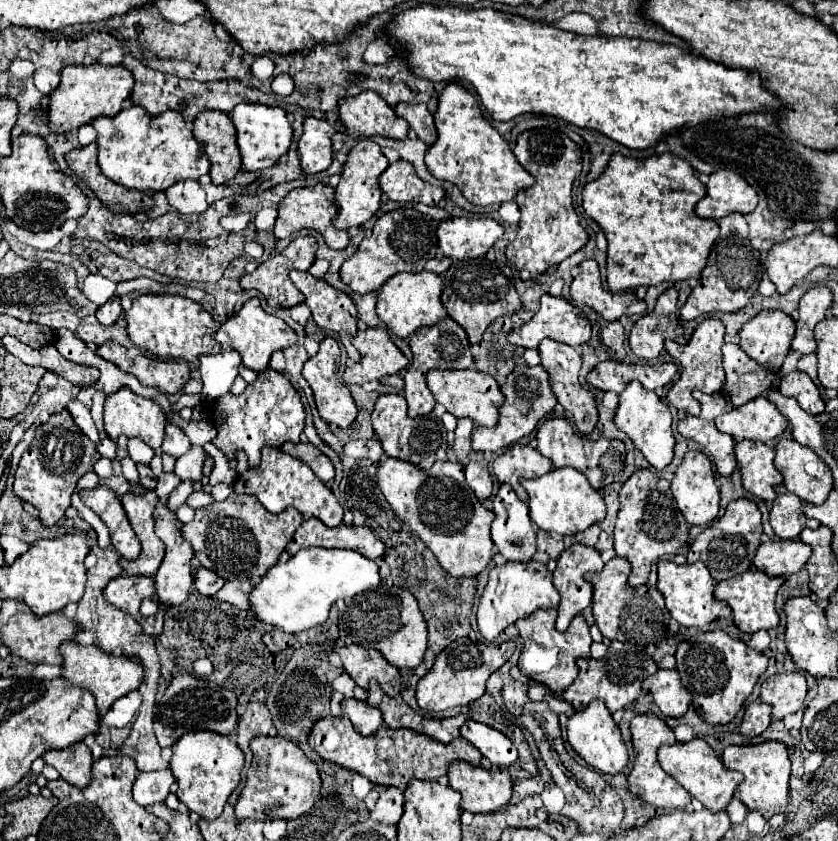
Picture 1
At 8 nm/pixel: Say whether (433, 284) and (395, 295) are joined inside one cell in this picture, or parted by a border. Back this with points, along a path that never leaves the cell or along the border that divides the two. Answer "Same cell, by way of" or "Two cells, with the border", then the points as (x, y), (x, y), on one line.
Same cell, by way of (414, 291)

